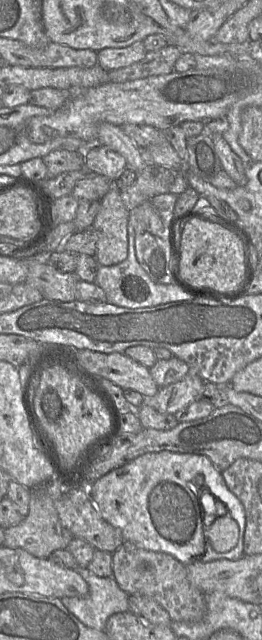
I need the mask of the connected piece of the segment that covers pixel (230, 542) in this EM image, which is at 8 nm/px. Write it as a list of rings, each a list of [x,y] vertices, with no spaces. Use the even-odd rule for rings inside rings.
[[[213,499],[212,516],[215,515],[217,519],[208,531],[208,537],[217,552],[229,552],[238,544],[240,533],[238,523],[228,514],[225,505],[215,506]]]

